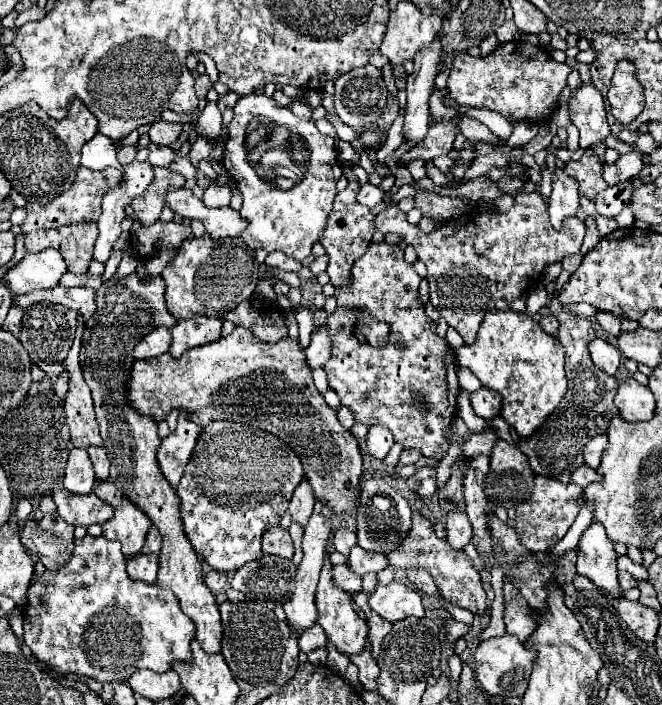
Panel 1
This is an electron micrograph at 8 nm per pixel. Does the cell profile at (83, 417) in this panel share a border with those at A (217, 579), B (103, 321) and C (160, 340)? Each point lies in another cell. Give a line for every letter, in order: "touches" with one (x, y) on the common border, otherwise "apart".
A: apart
B: touches (88, 385)
C: apart

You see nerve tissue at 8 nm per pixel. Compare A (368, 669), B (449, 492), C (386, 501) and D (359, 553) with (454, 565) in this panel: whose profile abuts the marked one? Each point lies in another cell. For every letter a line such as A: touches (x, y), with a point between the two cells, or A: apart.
A: apart
B: apart
C: touches (403, 537)
D: touches (388, 561)

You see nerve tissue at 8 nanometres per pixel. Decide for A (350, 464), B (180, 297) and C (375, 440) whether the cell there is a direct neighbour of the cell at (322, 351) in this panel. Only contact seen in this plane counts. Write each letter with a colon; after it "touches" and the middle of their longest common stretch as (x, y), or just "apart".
A: touches (306, 359)
B: apart
C: apart

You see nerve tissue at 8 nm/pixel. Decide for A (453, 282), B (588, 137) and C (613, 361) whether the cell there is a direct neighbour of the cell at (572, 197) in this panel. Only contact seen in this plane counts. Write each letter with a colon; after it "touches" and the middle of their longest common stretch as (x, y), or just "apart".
A: touches (550, 219)
B: apart
C: apart

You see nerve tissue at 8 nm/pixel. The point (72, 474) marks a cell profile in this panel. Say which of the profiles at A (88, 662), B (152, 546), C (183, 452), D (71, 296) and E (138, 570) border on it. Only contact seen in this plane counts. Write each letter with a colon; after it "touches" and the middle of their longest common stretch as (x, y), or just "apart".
A: apart
B: apart
C: apart
D: apart
E: apart

